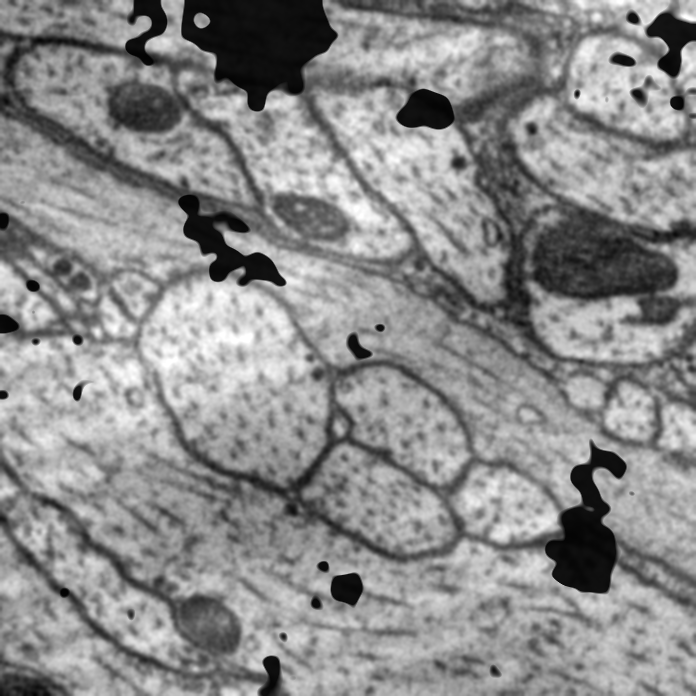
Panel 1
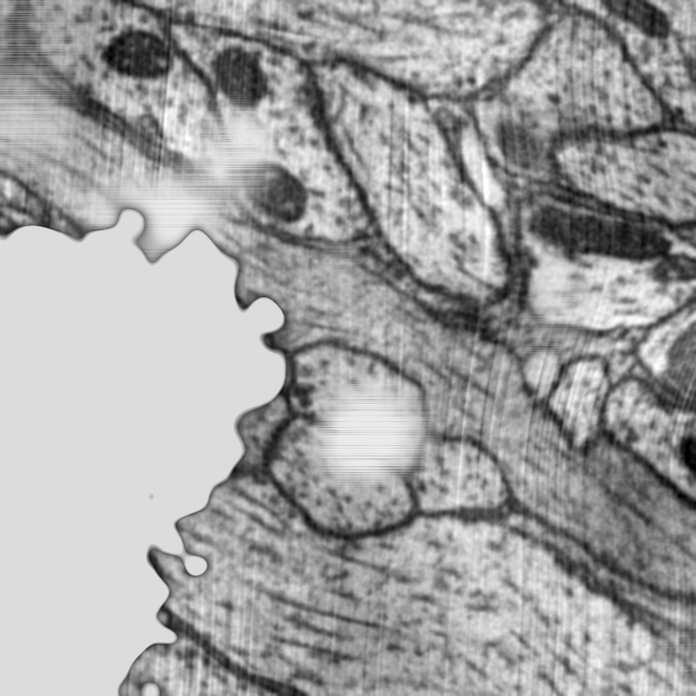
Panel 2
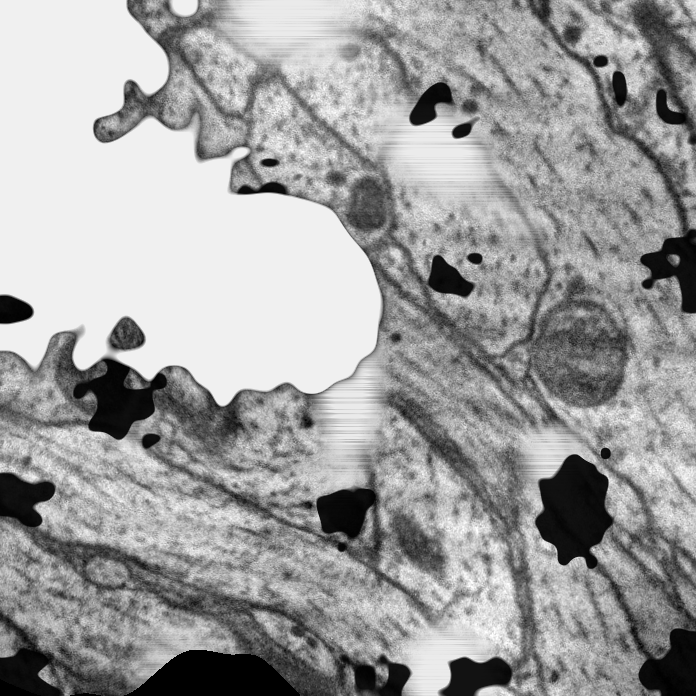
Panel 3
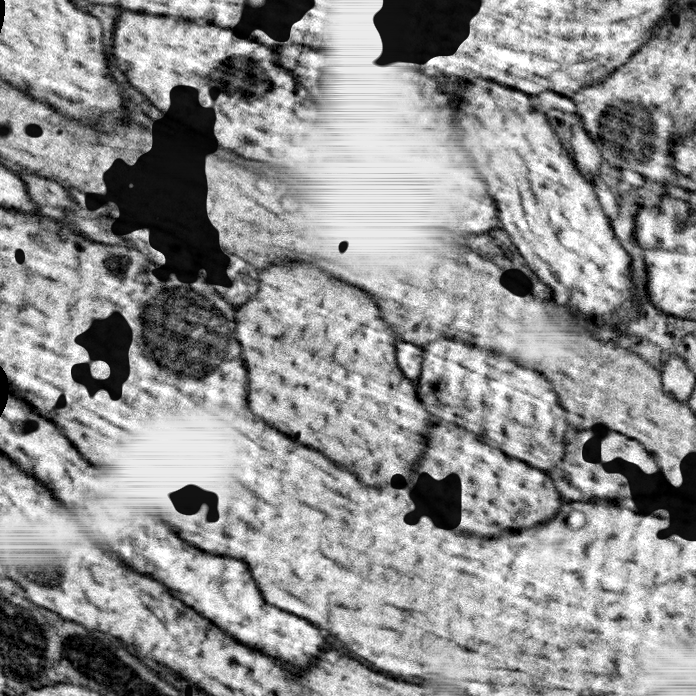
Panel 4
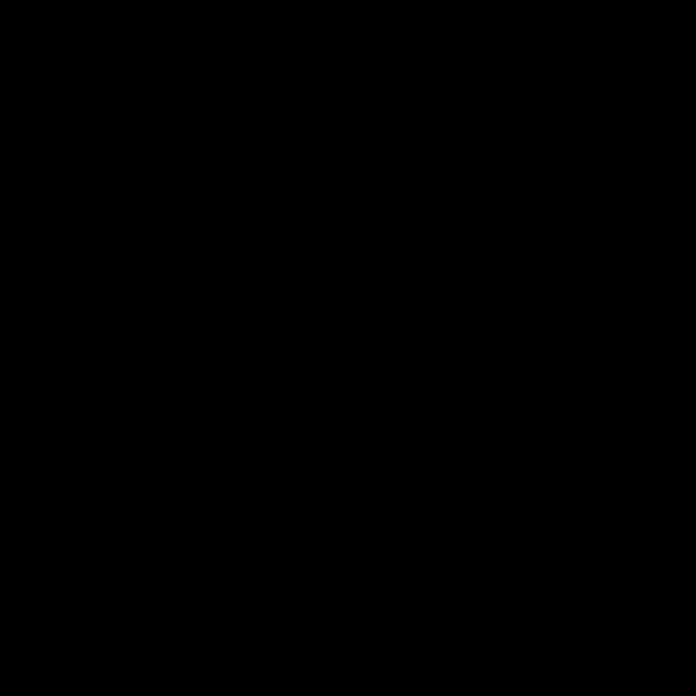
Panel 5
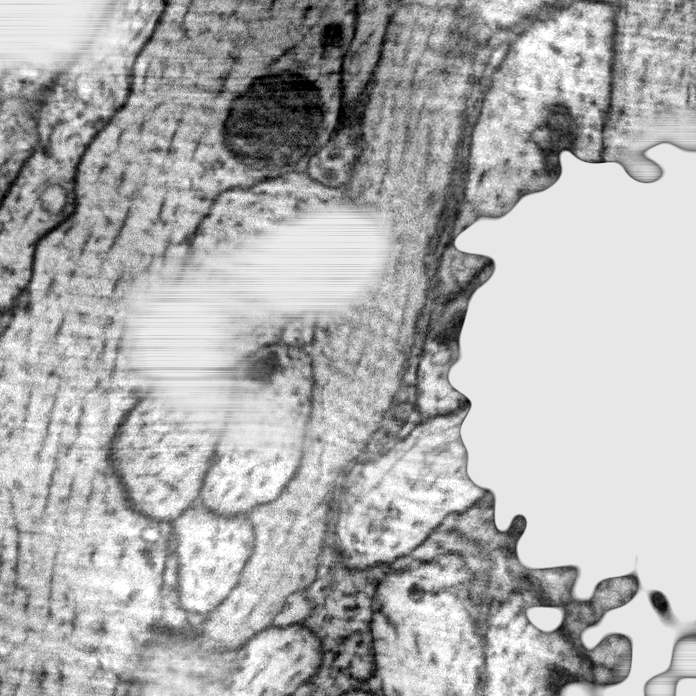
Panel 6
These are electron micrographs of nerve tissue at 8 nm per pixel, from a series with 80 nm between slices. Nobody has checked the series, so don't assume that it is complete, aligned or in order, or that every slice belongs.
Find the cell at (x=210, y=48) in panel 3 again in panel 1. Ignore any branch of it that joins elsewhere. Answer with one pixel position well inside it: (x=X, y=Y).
(x=493, y=503)

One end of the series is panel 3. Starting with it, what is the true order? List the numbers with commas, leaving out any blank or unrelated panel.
3, 6, 4, 2, 1

